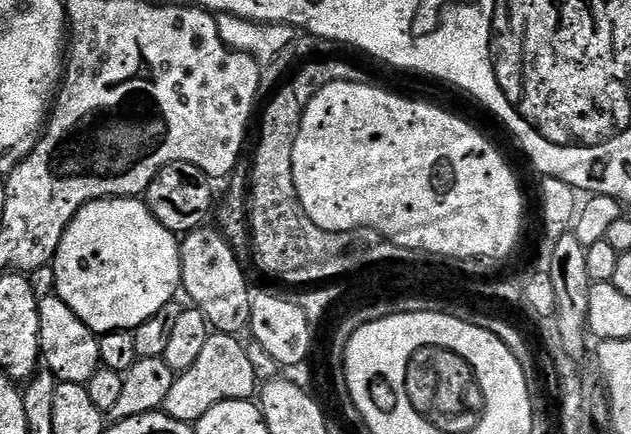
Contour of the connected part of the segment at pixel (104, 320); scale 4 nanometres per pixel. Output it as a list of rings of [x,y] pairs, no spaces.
[[[142,199],[94,200],[77,210],[61,238],[61,246],[53,261],[57,274],[55,291],[65,306],[69,306],[69,310],[73,310],[73,314],[97,334],[134,330],[176,299],[175,291],[180,291],[183,279],[179,245],[176,233],[161,226]]]

